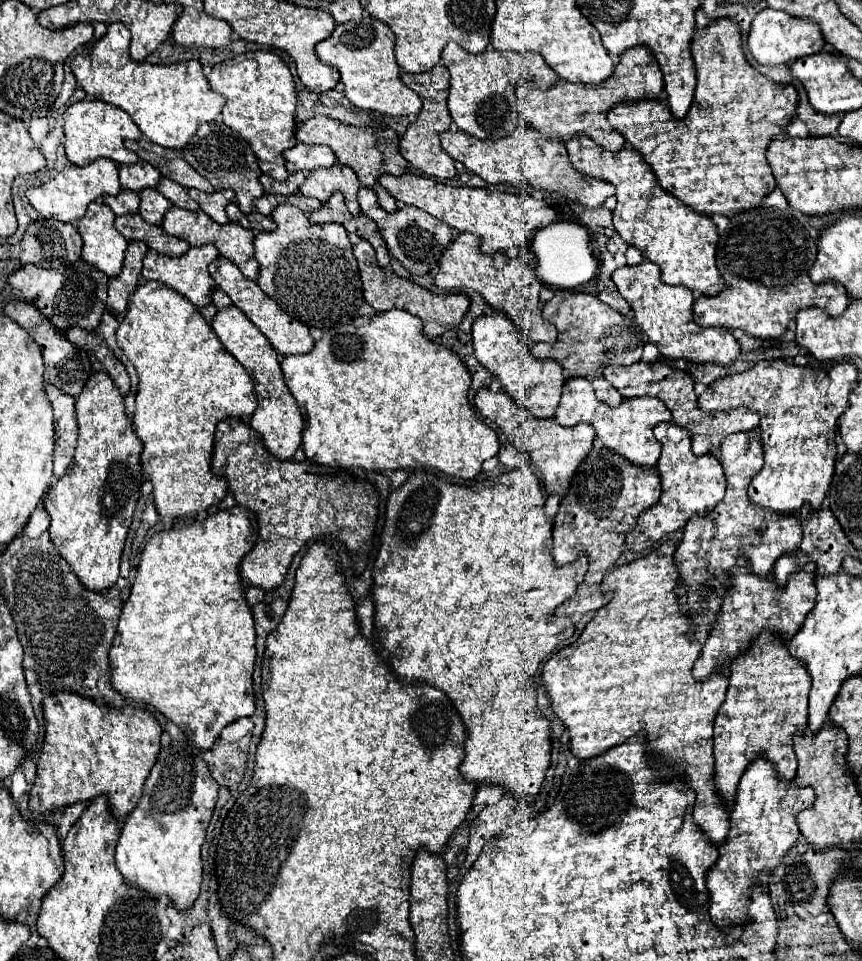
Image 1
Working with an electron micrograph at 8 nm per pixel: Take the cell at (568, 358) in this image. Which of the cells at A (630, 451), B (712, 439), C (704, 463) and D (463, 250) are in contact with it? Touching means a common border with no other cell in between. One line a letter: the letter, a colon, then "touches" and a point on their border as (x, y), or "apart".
A: touches (594, 391)
B: touches (619, 366)
C: apart
D: touches (550, 323)

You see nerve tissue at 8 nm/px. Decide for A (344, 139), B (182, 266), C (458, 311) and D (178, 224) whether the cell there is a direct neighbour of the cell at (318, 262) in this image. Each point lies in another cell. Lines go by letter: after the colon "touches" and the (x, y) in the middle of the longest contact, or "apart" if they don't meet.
A: apart
B: apart
C: touches (358, 272)
D: touches (255, 258)

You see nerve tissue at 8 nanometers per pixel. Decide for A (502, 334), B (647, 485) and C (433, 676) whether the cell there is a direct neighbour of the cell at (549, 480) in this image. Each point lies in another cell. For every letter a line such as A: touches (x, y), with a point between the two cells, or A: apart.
A: touches (525, 407)
B: touches (576, 470)
C: touches (539, 480)

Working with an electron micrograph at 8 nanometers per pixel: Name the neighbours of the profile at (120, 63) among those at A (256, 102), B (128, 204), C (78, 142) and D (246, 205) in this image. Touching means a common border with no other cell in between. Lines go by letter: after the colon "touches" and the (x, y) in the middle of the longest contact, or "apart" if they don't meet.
A: touches (218, 93)
B: apart
C: touches (120, 109)
D: touches (196, 132)

